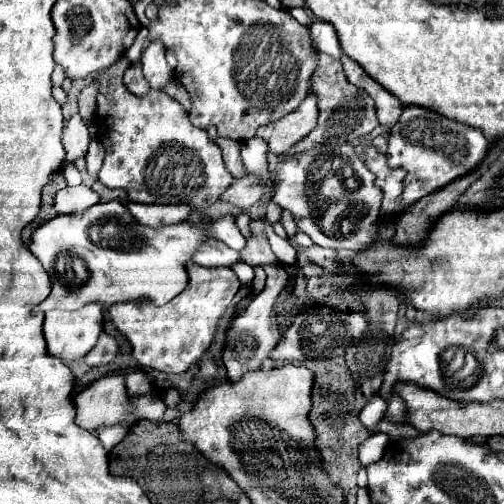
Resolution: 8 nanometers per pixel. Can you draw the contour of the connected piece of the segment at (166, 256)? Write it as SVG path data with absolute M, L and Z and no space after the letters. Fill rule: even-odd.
M115 199L111 203L97 203L79 213L55 215L33 231L29 251L49 273L51 291L105 291L107 307L133 299L151 299L155 305L165 305L187 287L185 265L195 253L195 245L207 237L215 237L235 251L245 247L245 237L231 215L209 223L205 229L189 225L187 221L151 229L139 227L127 207ZM75 263L85 263L87 267L83 283L73 281Z

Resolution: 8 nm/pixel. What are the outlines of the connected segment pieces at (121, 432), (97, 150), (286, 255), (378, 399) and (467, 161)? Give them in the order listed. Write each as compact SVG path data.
M101 427L97 433L99 433L99 441L103 443L103 447L107 451L111 451L125 435L127 435L127 429L129 427Z
M93 139L93 141L89 143L89 149L87 149L85 159L87 159L87 173L89 173L91 177L95 177L95 179L97 179L97 173L99 173L99 169L101 169L103 155L105 155L103 145L101 145L97 139Z
M266 220L263 222L267 239L277 260L284 264L294 263L297 254L295 248L293 248L286 240L280 240L280 237L274 232L272 225Z
M373 395L373 399L369 399L367 405L363 407L359 419L369 429L369 435L377 433L377 423L383 419L385 411L387 411L387 401L381 395Z
M417 105L405 107L399 123L389 133L389 149L387 149L391 151L387 155L387 163L391 167L403 167L407 171L405 191L403 191L405 207L445 187L457 177L463 177L469 171L473 171L485 159L487 147L489 147L489 141L479 129L441 117L439 113L429 111L425 107L417 107Z

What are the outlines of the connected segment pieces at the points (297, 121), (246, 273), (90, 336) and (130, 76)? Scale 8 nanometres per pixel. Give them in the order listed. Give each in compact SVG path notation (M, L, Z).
M307 95L307 99L289 115L275 123L267 123L257 129L255 137L263 139L271 153L281 155L291 145L295 145L301 137L305 137L311 129L315 129L319 111L317 111L317 99L315 95Z
M239 261L239 263L235 263L231 269L233 269L233 271L235 271L235 275L239 277L241 285L249 285L249 283L253 281L253 267L249 267L247 263Z
M87 303L85 307L77 311L61 311L61 309L47 311L43 331L45 331L45 341L47 341L47 353L51 357L59 357L65 361L81 359L95 347L103 331L103 305Z
M135 63L135 65L131 65L127 71L125 71L125 85L127 85L127 89L133 93L133 95L145 95L145 93L149 93L149 83L145 81L145 77L143 77L143 71L141 71L141 67L139 67L139 63Z

